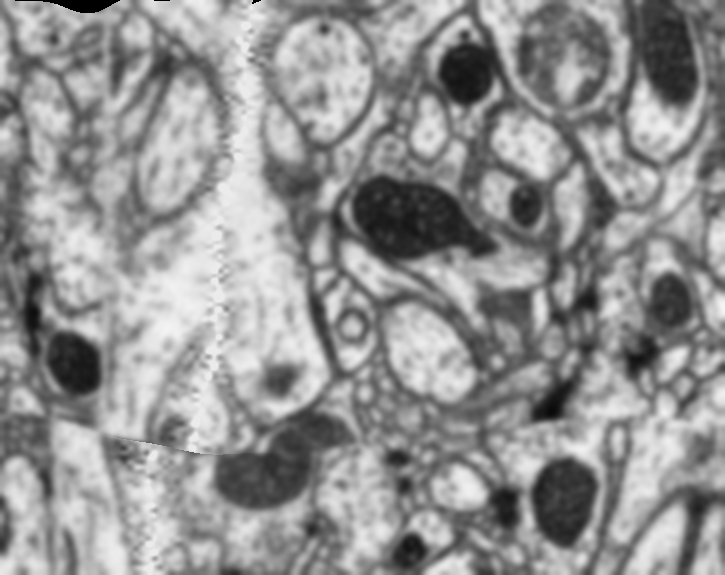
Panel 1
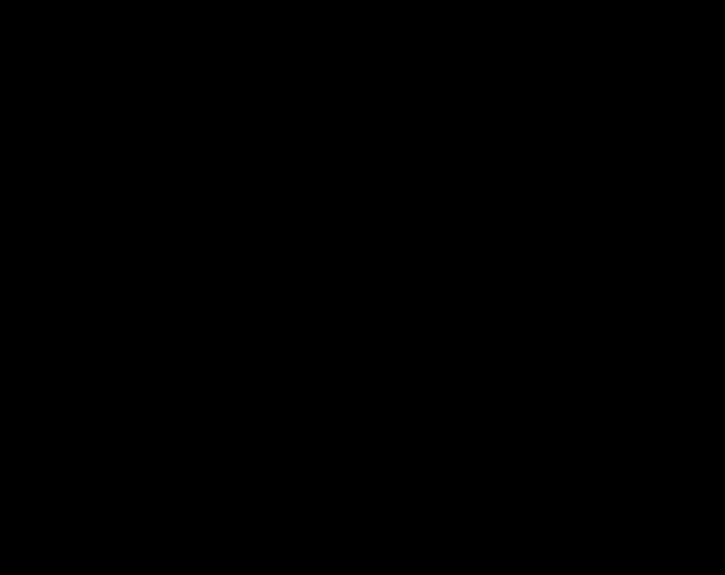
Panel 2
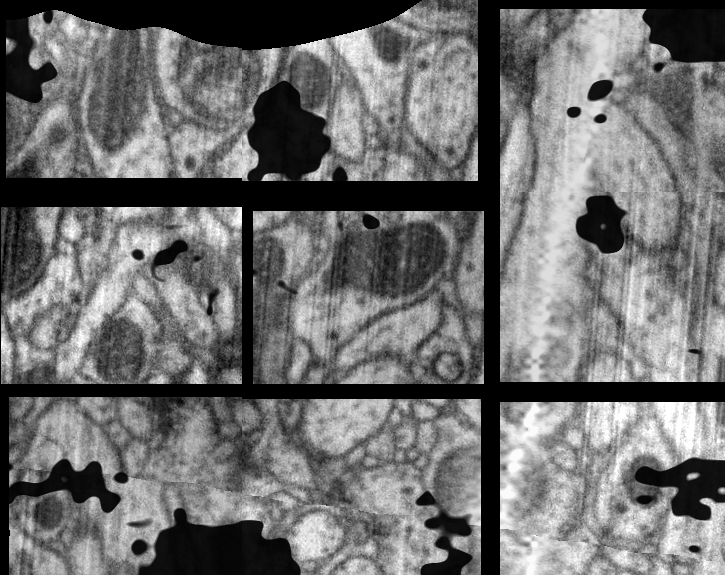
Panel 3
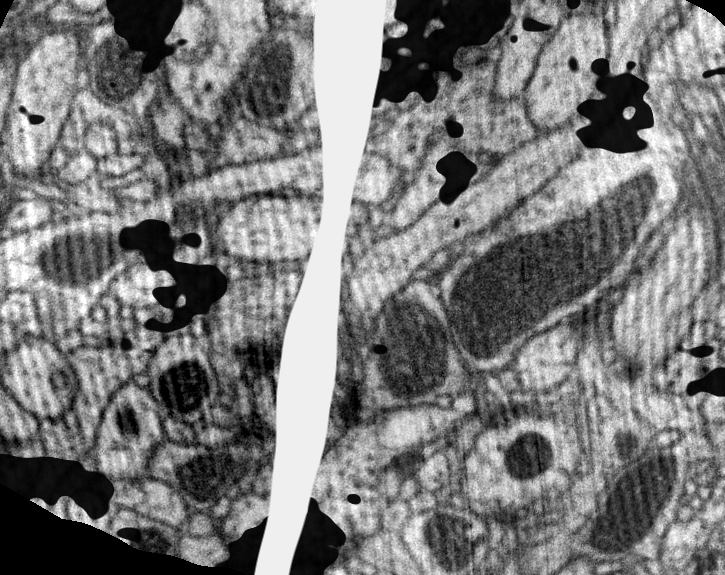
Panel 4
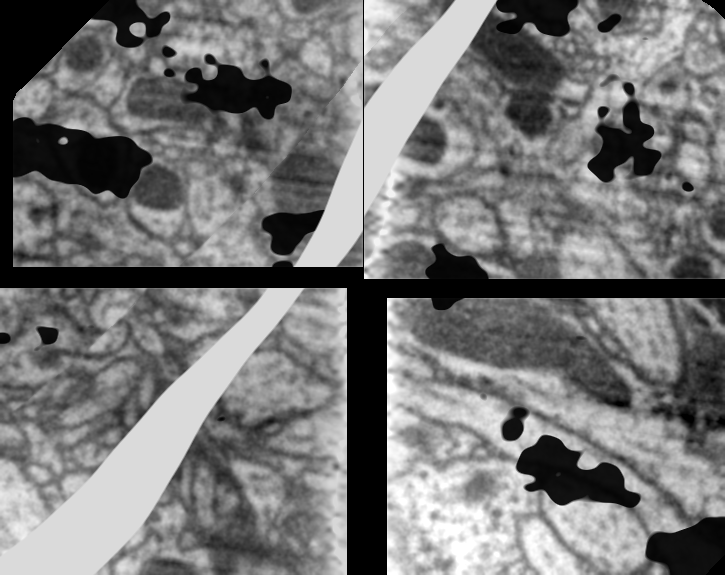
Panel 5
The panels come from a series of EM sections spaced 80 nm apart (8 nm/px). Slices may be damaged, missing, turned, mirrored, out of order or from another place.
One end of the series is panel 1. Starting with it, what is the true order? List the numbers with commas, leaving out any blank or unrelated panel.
1, 3, 5, 4

